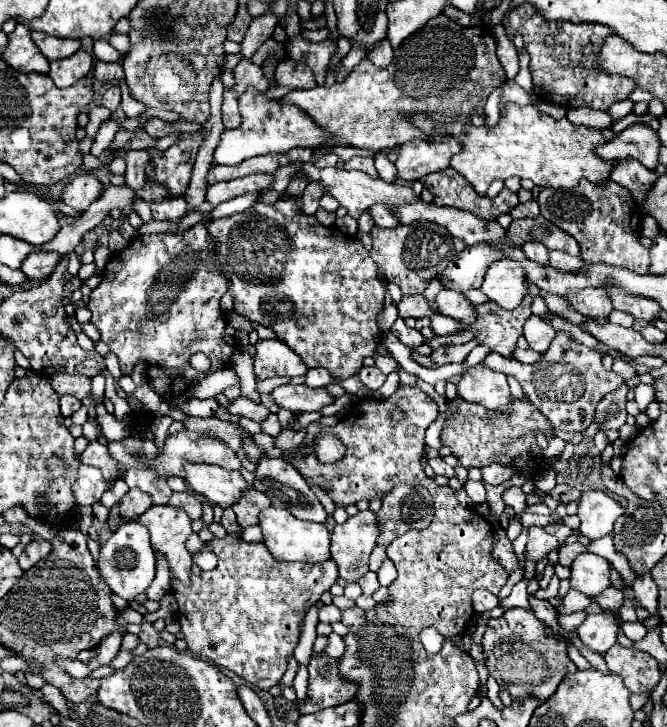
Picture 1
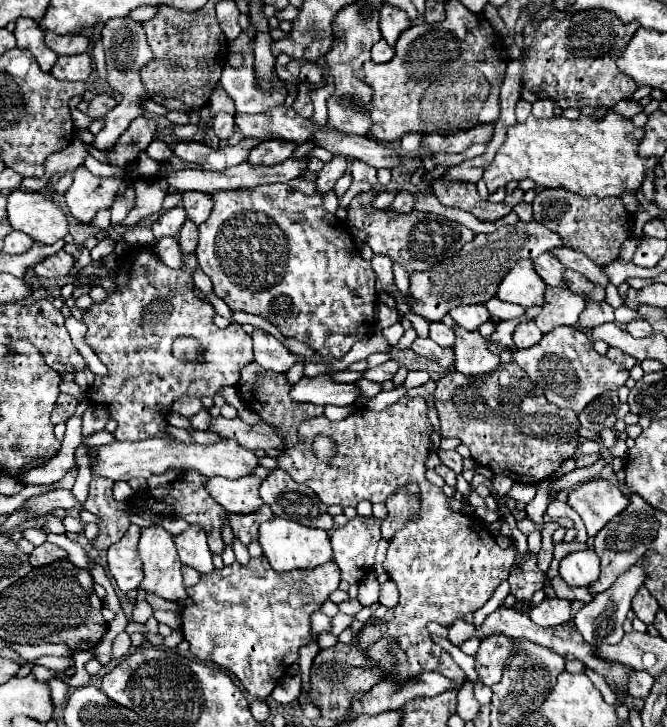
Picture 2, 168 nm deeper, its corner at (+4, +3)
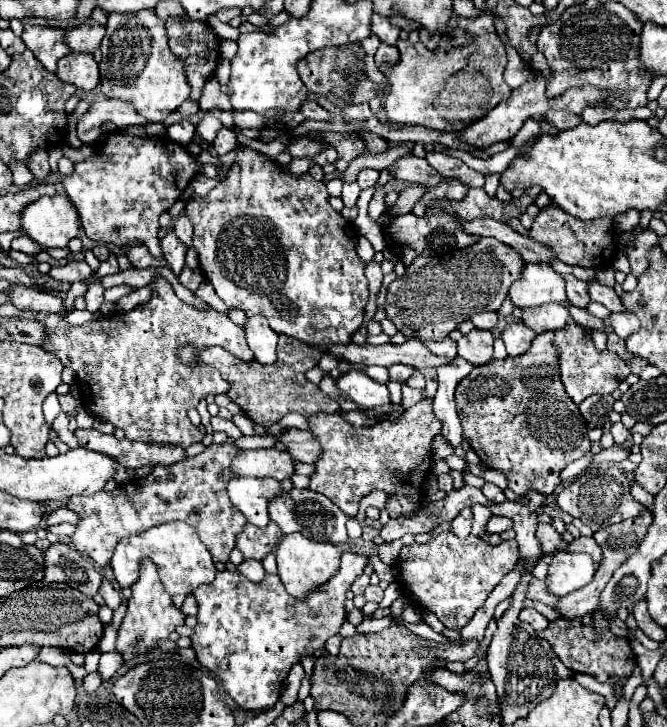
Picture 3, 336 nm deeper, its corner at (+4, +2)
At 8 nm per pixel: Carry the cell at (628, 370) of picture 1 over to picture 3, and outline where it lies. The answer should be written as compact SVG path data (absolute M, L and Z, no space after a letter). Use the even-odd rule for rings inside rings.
M613 331L607 335L607 349L609 351L615 351L623 359L629 359L631 357L631 353L625 349L625 341L621 337L617 337Z

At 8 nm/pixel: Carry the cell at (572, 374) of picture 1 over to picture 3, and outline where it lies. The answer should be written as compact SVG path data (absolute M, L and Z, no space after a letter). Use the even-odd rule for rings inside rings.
M569 321L563 329L555 331L555 345L561 351L561 357L559 357L561 381L565 385L567 395L575 403L585 401L593 393L599 393L599 395L613 393L619 387L619 383L625 381L625 377L631 373L627 363L617 353L613 353L609 349L597 351L593 345L593 339L591 339L591 331L577 325L575 321Z

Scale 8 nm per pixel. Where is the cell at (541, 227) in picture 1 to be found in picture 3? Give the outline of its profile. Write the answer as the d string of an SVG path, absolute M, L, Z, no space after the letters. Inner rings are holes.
M483 237L481 241L445 257L415 257L401 279L387 287L385 317L393 321L405 337L421 341L443 341L473 313L499 311L509 293L509 285L517 281L523 261L515 249L497 239Z

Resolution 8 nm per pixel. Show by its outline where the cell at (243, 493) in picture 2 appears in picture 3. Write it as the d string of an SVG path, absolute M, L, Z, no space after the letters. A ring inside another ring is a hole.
M237 477L229 481L229 499L231 503L247 517L249 523L257 527L265 527L269 523L267 505L273 497L283 493L281 483L275 479L253 479L253 477Z

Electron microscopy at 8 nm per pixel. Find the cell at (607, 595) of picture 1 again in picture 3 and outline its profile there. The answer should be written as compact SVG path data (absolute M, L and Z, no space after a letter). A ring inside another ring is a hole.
M535 579L533 585L529 585L527 597L533 599L533 601L541 601L541 603L545 603L545 605L555 605L557 599L559 599L559 597L555 597L555 595L549 595L549 593L547 593L547 587L545 587L545 581L539 581L539 579Z

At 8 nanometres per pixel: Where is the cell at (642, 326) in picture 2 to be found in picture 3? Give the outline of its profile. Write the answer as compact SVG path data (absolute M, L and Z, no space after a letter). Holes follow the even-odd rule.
M625 311L625 313L611 313L609 315L609 323L611 323L613 331L619 337L623 337L623 339L627 339L631 333L635 333L639 329L637 317L633 317L633 313L629 313L629 311Z

